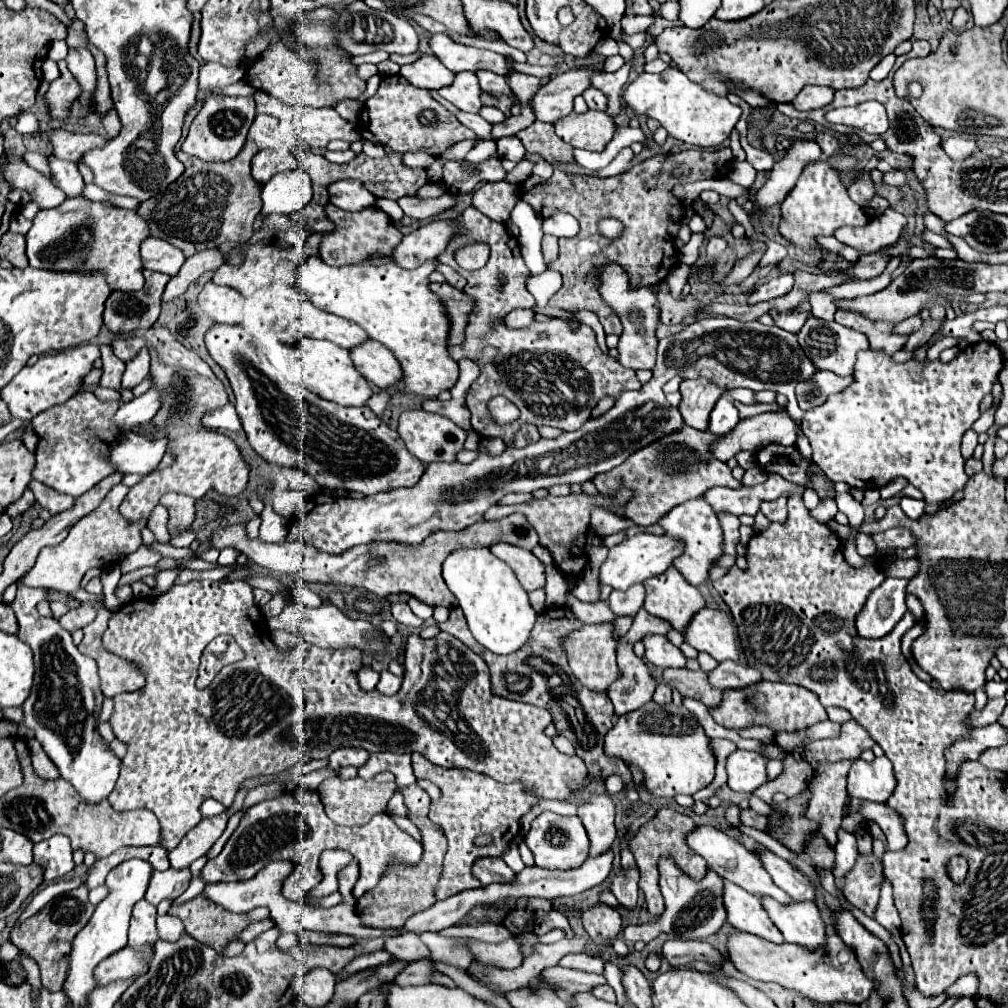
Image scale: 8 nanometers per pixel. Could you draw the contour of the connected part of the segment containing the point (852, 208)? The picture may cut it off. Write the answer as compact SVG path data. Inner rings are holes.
M826 161L814 162L802 172L800 180L790 190L780 210L782 218L778 224L778 232L782 234L782 238L808 254L816 254L818 258L824 258L826 254L826 250L816 240L818 236L832 236L836 228L842 226L866 226L872 220L872 216L864 214L862 208L850 200L838 170L834 170Z

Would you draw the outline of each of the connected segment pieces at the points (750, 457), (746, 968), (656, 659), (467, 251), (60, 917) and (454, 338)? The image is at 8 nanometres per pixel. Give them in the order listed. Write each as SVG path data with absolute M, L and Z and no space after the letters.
M749 450L738 452L738 454L736 454L736 460L738 460L738 464L740 464L744 470L748 470L748 468L753 468L757 465L755 452Z
M736 932L728 938L728 954L734 966L746 976L762 982L776 982L784 988L790 988L808 996L814 1002L862 1004L874 988L874 984L864 976L862 968L858 966L854 952L836 934L826 938L824 948L808 950L806 946L788 944L788 942L774 944L754 934Z
M648 634L642 638L642 644L646 648L646 654L644 654L646 660L656 664L660 670L664 670L668 666L682 668L686 664L686 656L666 636Z
M474 244L468 248L460 248L456 252L456 262L466 270L478 270L486 264L486 260L488 260L486 244Z
M80 886L76 890L60 894L58 898L48 902L38 914L30 916L28 920L12 928L10 940L20 950L24 950L30 958L36 960L36 964L40 966L42 986L46 986L50 992L62 990L62 984L66 982L66 976L68 976L72 940L86 926L92 912L94 912L94 906L88 902L88 888Z
M432 282L430 284L430 290L440 296L444 308L446 308L446 314L450 318L450 332L448 332L448 344L460 344L462 338L464 338L464 326L468 322L468 314L472 310L472 300L462 292L462 290L456 290L454 286L450 286L448 282L442 282L442 284L436 284Z

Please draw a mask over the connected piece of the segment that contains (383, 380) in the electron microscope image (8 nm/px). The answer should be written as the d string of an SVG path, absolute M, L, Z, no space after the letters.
M366 340L350 348L350 358L354 362L354 368L378 388L394 384L402 374L392 352L376 340Z

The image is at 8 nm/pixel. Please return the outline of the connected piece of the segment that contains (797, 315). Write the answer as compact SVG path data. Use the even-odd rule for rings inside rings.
M770 310L770 316L774 318L776 326L780 326L782 330L788 330L788 332L794 332L796 334L802 328L802 324L806 322L808 312L794 312L794 310L776 312L776 310Z

